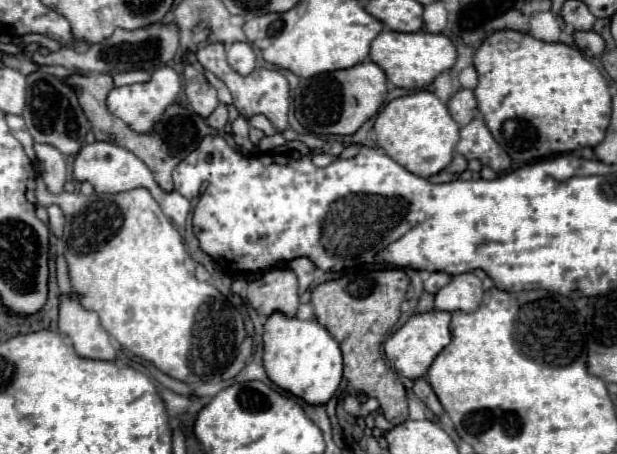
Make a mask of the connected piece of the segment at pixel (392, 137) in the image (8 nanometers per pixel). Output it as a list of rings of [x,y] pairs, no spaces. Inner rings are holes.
[[[416,91],[390,101],[376,115],[374,131],[378,135],[378,147],[404,169],[420,177],[432,177],[444,171],[452,163],[454,147],[460,139],[460,125],[450,117],[446,105],[430,91]]]

